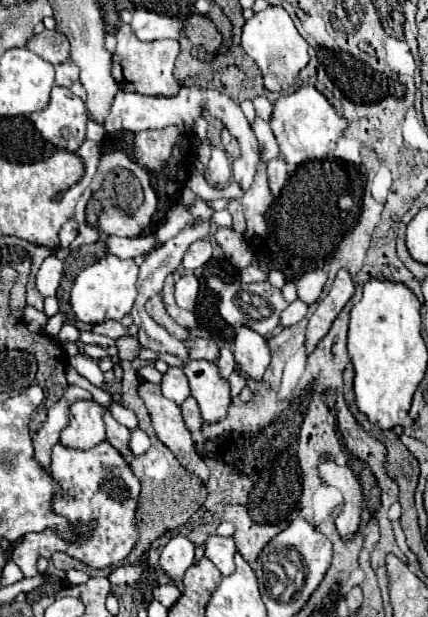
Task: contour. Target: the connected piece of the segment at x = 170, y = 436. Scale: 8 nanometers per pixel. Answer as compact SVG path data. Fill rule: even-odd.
M143 382L139 388L139 396L143 398L145 406L149 408L153 428L159 436L159 440L177 456L183 468L197 474L203 482L209 480L209 468L203 462L203 458L197 454L195 444L191 440L191 432L187 430L179 404L171 402L161 394L157 384Z

